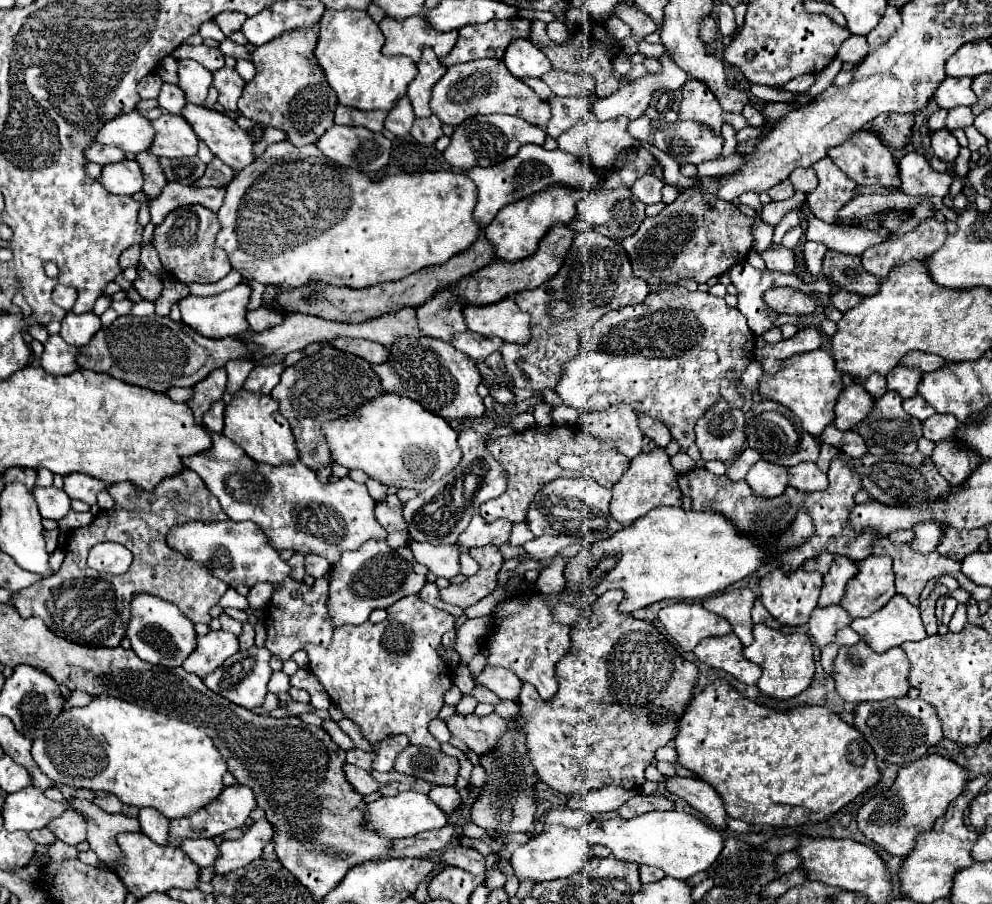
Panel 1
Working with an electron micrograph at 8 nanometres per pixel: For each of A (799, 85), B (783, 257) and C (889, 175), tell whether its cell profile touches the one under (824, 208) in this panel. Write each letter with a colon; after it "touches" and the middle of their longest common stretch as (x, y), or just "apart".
A: apart
B: apart
C: touches (841, 170)

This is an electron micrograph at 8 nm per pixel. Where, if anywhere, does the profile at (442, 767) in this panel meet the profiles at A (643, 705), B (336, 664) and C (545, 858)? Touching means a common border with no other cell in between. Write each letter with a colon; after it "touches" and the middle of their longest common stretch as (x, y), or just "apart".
A: apart
B: touches (424, 745)
C: apart

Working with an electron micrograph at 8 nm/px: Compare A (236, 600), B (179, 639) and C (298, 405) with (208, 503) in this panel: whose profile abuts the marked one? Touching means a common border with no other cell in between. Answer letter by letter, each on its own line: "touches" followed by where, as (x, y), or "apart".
A: touches (222, 595)
B: touches (156, 597)
C: apart

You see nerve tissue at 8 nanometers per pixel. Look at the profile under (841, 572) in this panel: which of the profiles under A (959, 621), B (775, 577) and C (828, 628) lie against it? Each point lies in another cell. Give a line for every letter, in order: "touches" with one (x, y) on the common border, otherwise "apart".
A: apart
B: touches (820, 589)
C: touches (828, 605)

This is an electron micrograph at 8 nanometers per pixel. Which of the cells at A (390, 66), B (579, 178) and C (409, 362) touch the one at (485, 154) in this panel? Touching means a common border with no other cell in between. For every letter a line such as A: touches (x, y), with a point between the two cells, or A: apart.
A: apart
B: touches (506, 158)
C: apart

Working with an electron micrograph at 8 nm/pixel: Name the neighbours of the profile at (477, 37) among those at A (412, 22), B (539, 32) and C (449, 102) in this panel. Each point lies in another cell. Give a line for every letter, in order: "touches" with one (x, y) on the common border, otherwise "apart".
A: touches (452, 46)
B: touches (530, 29)
C: touches (474, 60)

